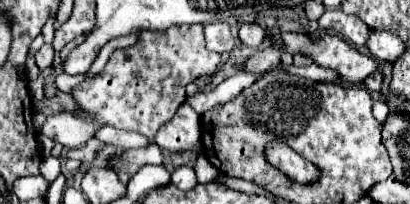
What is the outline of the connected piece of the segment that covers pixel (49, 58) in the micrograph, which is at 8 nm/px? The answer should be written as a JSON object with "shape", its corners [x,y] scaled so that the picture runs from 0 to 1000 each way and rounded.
{"shape":[[[105,221],[85,270],[90,319],[129,319],[129,289],[134,289],[134,250],[124,221]]]}

